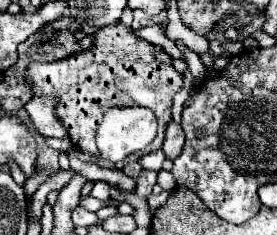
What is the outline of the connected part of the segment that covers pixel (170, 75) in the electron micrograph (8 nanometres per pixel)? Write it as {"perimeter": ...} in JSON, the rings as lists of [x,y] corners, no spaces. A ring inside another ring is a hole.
{"perimeter":[[[123,22],[105,26],[95,34],[95,44],[87,50],[75,52],[57,62],[33,62],[27,66],[25,82],[31,86],[33,96],[55,96],[55,114],[69,132],[75,148],[89,152],[93,162],[101,168],[122,170],[127,162],[139,160],[143,154],[155,152],[163,146],[165,130],[171,122],[173,96],[183,88],[183,76],[173,68],[173,58],[161,48],[133,34],[131,26]],[[113,106],[147,106],[159,120],[159,138],[155,138],[143,151],[131,154],[118,163],[105,162],[95,146],[95,132],[103,114]]]}

